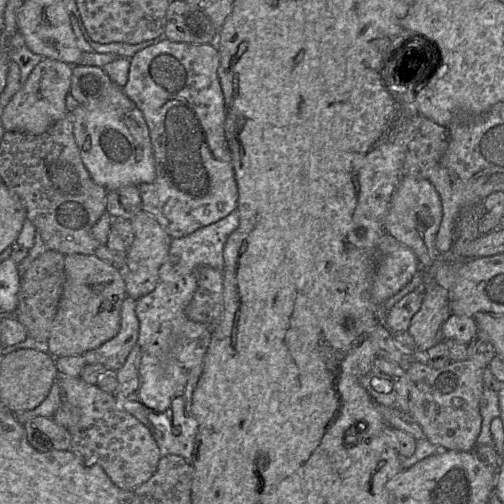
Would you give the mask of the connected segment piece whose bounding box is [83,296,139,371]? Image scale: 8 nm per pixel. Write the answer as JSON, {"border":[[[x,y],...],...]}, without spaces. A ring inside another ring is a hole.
{"border":[[[126,296],[121,304],[119,331],[99,347],[84,353],[86,364],[101,364],[109,371],[117,371],[123,366],[138,337],[135,303]]]}

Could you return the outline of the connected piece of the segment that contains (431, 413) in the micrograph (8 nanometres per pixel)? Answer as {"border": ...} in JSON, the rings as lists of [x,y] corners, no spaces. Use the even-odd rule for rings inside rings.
{"border":[[[424,359],[411,360],[405,369],[409,383],[409,414],[420,425],[425,438],[446,450],[472,451],[477,444],[482,417],[479,406],[483,390],[483,369],[469,360],[453,362],[441,368],[428,365]]]}

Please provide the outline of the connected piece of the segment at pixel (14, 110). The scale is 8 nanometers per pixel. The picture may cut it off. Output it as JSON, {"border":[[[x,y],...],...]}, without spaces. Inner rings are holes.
{"border":[[[45,58],[31,71],[27,81],[12,97],[2,114],[6,131],[41,134],[68,113],[66,96],[70,92],[72,65]]]}

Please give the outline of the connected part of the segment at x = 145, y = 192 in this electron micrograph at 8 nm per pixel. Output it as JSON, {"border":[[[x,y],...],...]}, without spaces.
{"border":[[[168,39],[145,47],[136,52],[130,59],[128,80],[123,89],[125,94],[143,113],[150,134],[155,165],[154,181],[138,186],[138,191],[142,200],[142,210],[154,217],[171,238],[183,237],[191,234],[202,227],[223,219],[237,209],[238,191],[231,154],[224,133],[225,106],[218,77],[218,67],[219,52],[215,44],[189,44],[174,42]]]}

